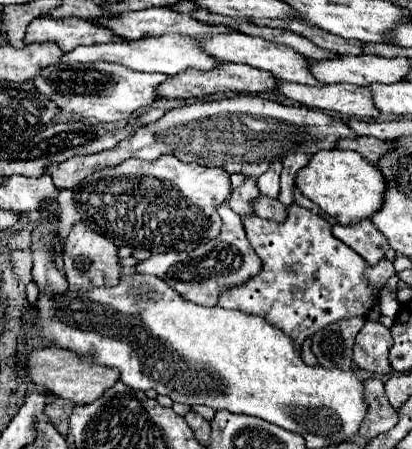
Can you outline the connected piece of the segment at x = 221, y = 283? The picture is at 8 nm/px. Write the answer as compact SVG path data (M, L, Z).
M227 203L217 205L217 213L223 221L223 227L215 239L211 239L205 245L199 245L191 253L169 251L165 255L151 255L149 259L137 263L135 271L157 275L157 277L165 279L167 285L173 287L187 301L193 301L197 305L207 305L207 307L217 305L217 299L225 289L249 281L249 277L257 275L263 267L259 255L253 251L253 247L249 245L249 241L245 237L241 217Z

